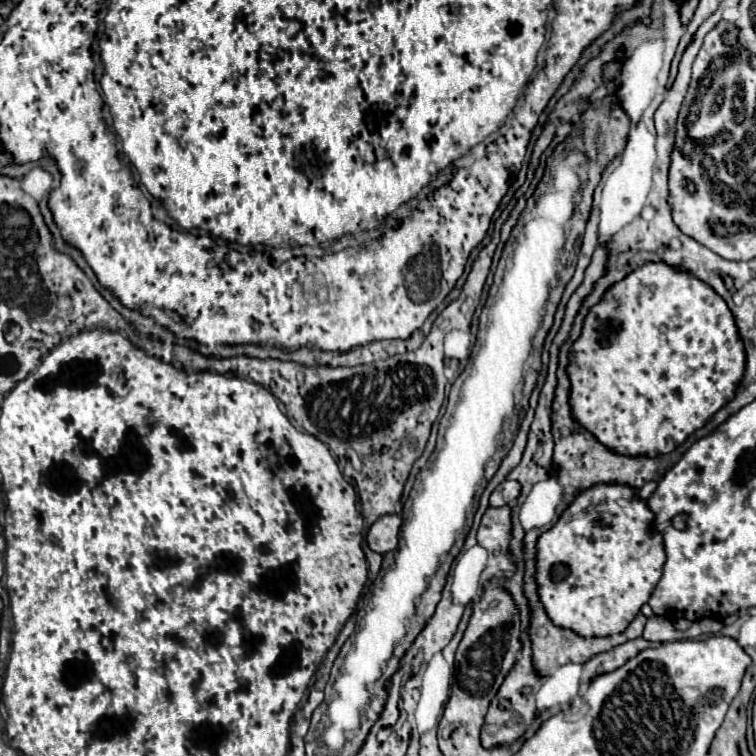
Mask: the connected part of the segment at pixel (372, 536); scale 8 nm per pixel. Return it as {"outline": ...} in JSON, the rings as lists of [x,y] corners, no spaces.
{"outline":[[[384,515],[380,517],[366,535],[366,543],[372,551],[384,555],[388,551],[394,551],[398,545],[398,531],[400,531],[402,519],[400,515]]]}

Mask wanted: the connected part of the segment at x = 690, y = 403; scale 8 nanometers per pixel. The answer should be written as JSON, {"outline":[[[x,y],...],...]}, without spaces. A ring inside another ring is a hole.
{"outline":[[[648,261],[646,265],[640,265],[634,269],[634,273],[628,273],[622,281],[614,283],[602,299],[590,309],[590,313],[584,319],[580,337],[570,347],[570,363],[566,367],[566,373],[570,377],[570,409],[574,421],[578,421],[588,433],[592,433],[602,445],[606,445],[612,453],[628,455],[628,457],[656,457],[674,451],[678,445],[686,441],[688,435],[692,435],[696,429],[702,429],[722,405],[730,403],[734,399],[734,393],[744,377],[746,369],[746,353],[742,345],[742,337],[738,337],[738,327],[734,321],[734,315],[726,301],[710,289],[702,279],[694,277],[692,273],[686,273],[684,269],[674,269],[672,265],[666,265],[664,261]]]}

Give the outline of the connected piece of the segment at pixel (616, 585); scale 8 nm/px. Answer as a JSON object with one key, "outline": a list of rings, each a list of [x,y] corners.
{"outline":[[[594,485],[594,489],[578,493],[578,497],[562,511],[560,519],[536,541],[534,579],[540,603],[550,621],[580,637],[606,637],[626,631],[642,605],[648,603],[666,563],[662,533],[652,527],[654,513],[646,505],[646,499],[638,497],[638,489],[630,489],[630,485]]]}

